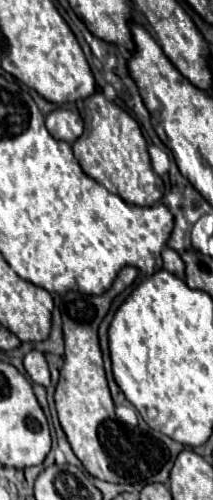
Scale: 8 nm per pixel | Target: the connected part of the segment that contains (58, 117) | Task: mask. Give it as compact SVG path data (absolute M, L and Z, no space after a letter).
M55 109L45 117L47 129L55 139L73 143L83 133L83 119L69 109Z

